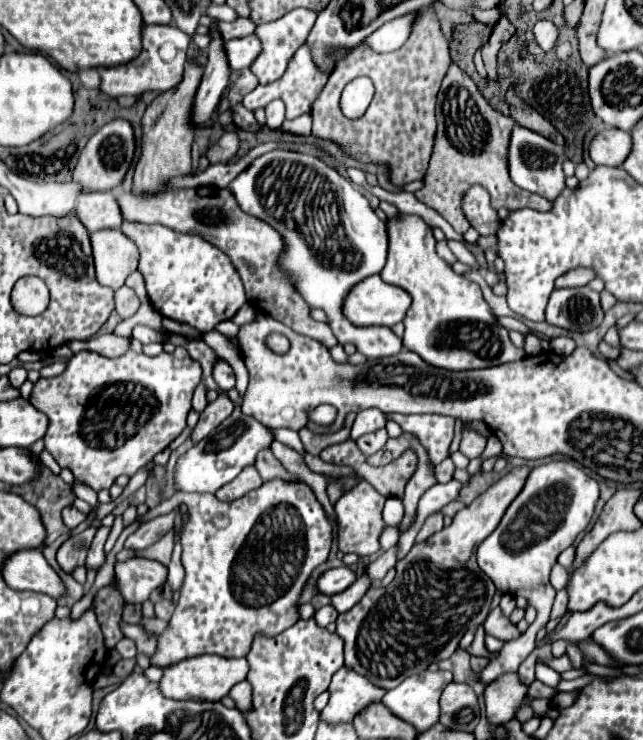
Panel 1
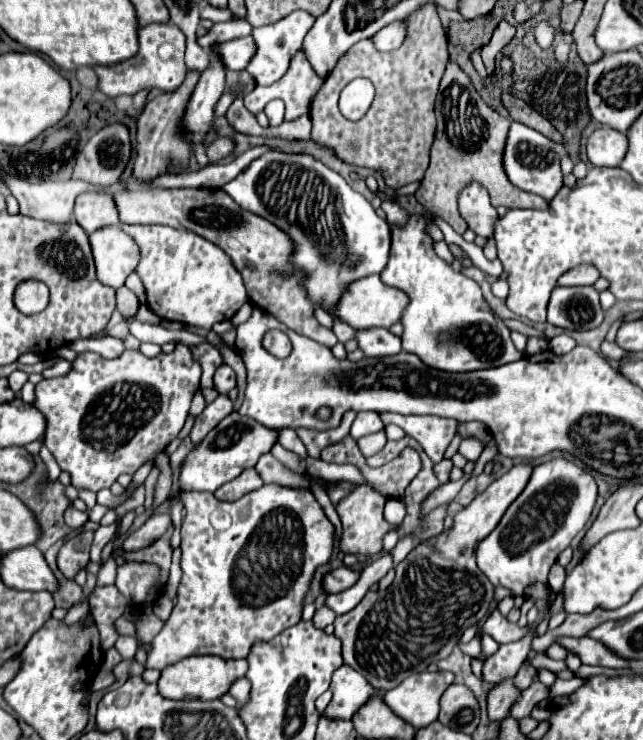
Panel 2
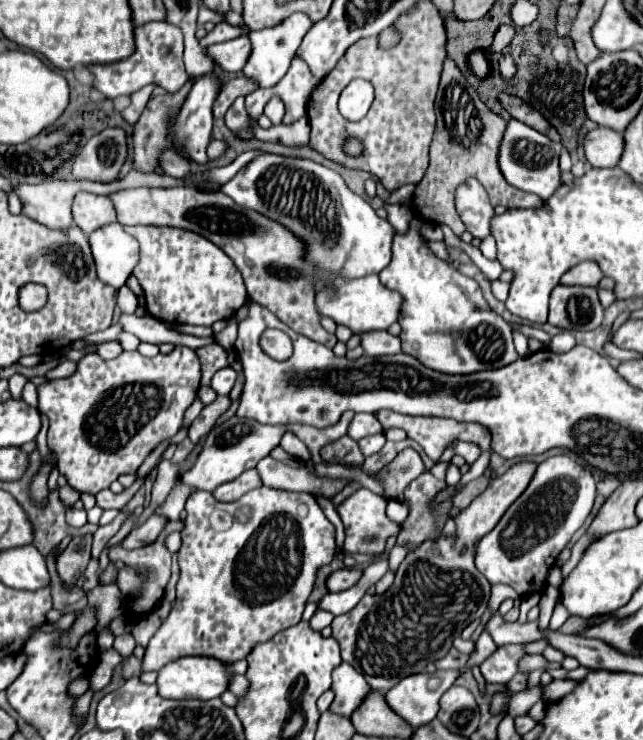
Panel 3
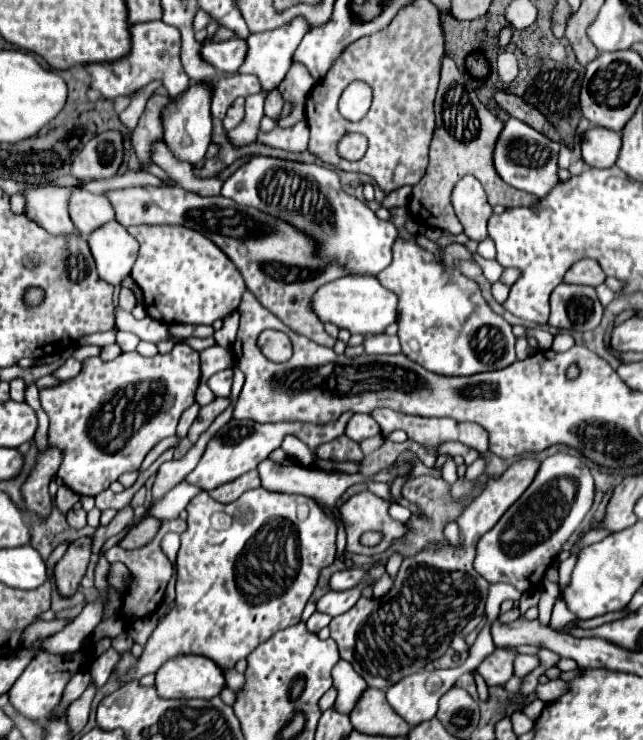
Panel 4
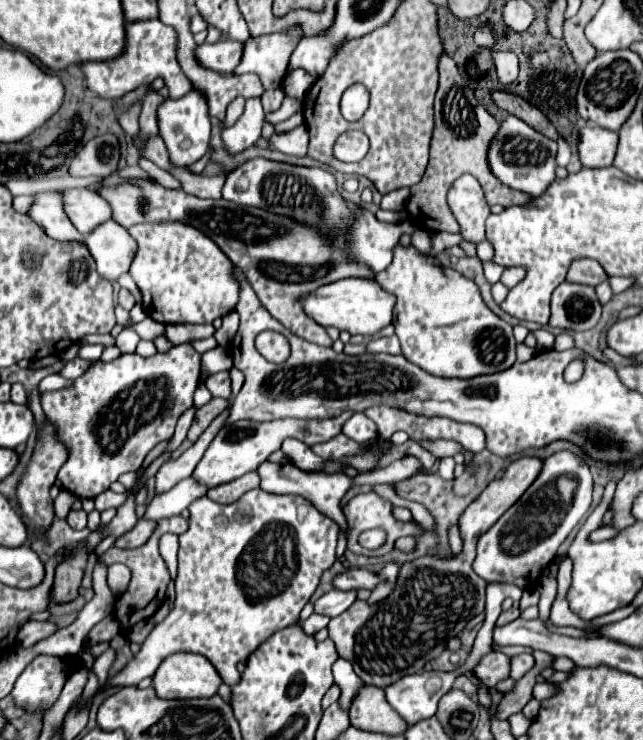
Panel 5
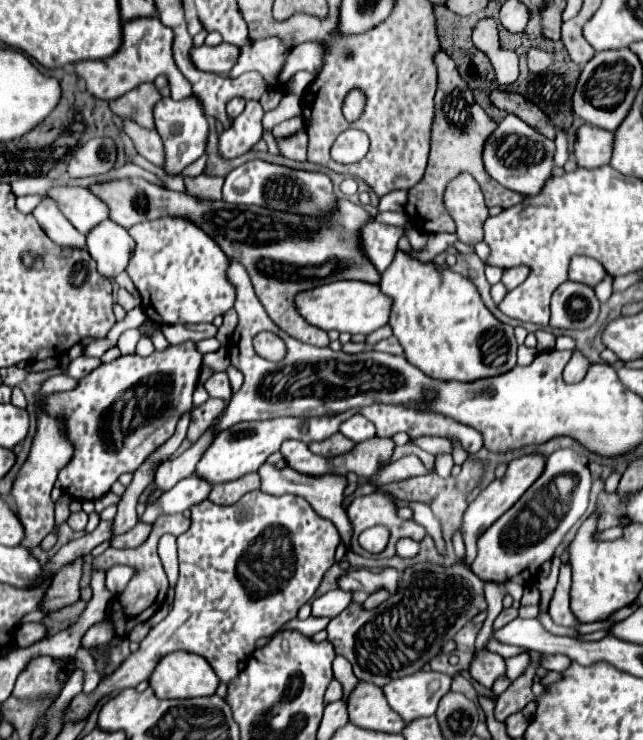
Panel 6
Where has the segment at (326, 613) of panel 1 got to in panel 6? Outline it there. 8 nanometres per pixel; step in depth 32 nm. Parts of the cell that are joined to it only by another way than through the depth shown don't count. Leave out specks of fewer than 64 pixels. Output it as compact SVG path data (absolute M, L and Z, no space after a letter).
M310 616L308 620L294 618L288 624L284 624L284 630L298 630L304 636L312 636L312 634L324 630L328 626L328 622L330 622L330 618L314 618L314 616Z

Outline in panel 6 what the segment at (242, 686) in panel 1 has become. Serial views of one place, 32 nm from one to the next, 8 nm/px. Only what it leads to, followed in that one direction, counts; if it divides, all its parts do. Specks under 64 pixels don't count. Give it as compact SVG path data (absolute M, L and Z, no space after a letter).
M254 490L232 506L216 506L210 500L196 504L192 508L192 526L178 536L176 544L180 578L176 584L172 610L148 632L148 636L140 642L138 652L132 652L110 676L104 676L92 694L80 692L70 700L68 708L64 710L62 724L86 720L102 698L118 694L126 688L136 688L152 674L162 656L176 650L204 656L222 682L234 680L238 676L238 662L246 660L254 652L256 640L280 630L296 616L298 608L314 596L322 576L334 564L334 552L340 544L340 536L330 520L318 516L304 498L294 494L270 496Z

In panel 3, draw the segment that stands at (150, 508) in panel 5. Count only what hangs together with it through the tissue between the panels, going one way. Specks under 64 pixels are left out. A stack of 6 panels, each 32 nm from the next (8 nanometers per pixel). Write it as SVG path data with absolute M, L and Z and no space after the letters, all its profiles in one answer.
M176 484L172 488L172 492L166 496L166 500L154 510L154 514L166 516L168 520L180 520L180 512L184 510L184 504L188 500L188 496L194 492L196 488L186 488L184 484Z

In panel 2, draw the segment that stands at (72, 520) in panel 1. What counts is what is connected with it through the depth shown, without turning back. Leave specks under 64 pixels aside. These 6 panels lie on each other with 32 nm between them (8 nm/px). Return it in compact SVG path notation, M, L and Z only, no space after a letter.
M68 506L68 510L66 510L64 518L66 518L66 524L68 524L70 528L80 528L80 526L84 526L84 524L86 524L88 514L86 514L86 512L76 510L74 506Z

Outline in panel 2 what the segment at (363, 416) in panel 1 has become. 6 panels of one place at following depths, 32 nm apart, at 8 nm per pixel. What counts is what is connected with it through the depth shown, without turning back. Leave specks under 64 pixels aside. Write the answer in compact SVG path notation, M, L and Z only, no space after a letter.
M358 412L356 420L352 422L350 436L354 440L358 440L362 436L368 436L368 434L374 434L374 432L380 432L380 430L384 430L384 424L382 424L378 412Z

